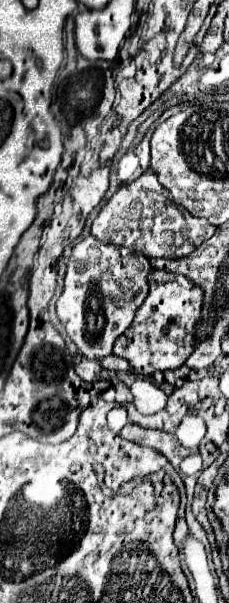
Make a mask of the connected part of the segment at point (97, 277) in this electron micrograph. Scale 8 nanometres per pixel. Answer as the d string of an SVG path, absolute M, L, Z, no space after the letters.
M91 235L73 247L67 263L65 289L57 301L57 317L81 355L97 361L111 355L115 339L133 323L135 311L149 295L149 273L151 263L145 255L123 255L119 247L105 245Z

